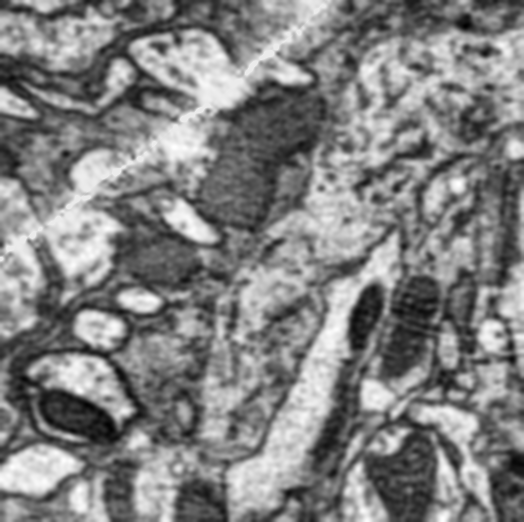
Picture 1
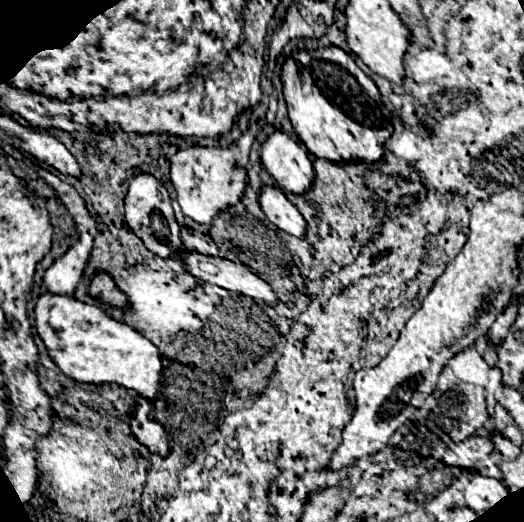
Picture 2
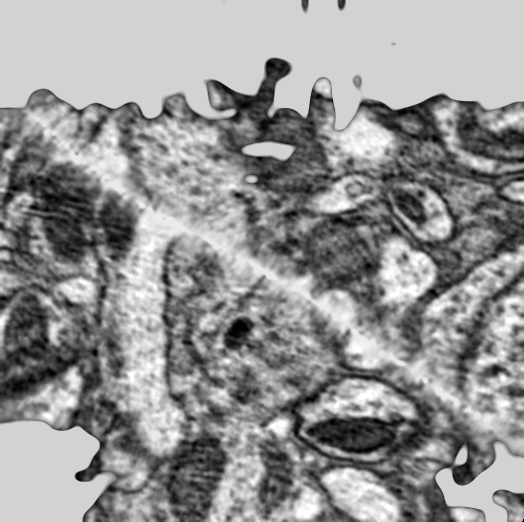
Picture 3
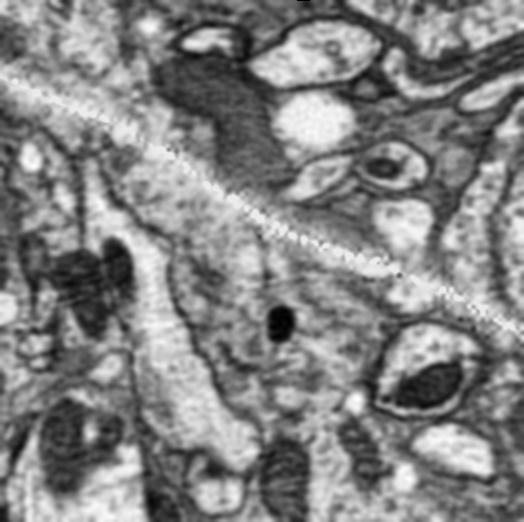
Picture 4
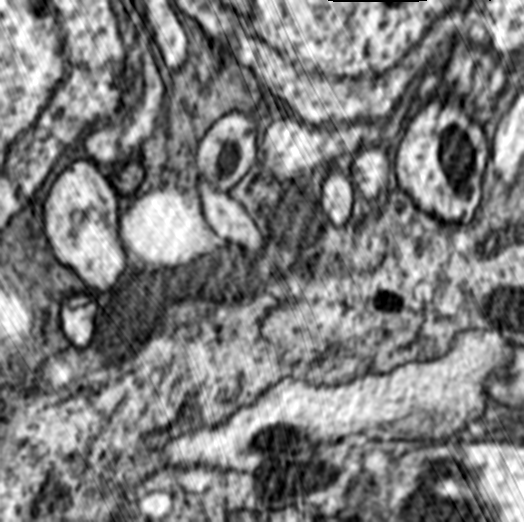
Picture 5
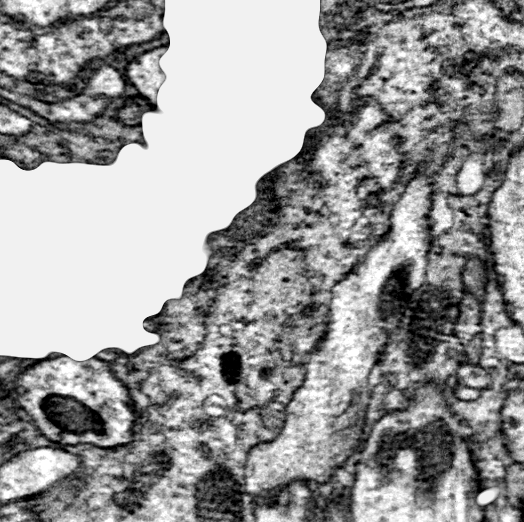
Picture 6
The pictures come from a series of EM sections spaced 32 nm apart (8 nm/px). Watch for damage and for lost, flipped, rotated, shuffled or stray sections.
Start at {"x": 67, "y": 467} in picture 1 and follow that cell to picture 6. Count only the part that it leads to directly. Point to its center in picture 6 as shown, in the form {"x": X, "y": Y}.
{"x": 36, "y": 470}

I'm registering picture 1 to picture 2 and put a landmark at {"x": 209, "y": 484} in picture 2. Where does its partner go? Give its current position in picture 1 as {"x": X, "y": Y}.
{"x": 362, "y": 108}

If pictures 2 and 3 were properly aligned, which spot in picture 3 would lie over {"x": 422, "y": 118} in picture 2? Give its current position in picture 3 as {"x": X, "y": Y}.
{"x": 282, "y": 460}

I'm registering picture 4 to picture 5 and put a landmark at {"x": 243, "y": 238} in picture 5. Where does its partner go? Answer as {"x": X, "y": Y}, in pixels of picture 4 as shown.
{"x": 302, "y": 184}

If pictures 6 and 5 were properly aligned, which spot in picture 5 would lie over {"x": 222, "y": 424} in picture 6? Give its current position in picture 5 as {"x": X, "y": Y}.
{"x": 439, "y": 301}

